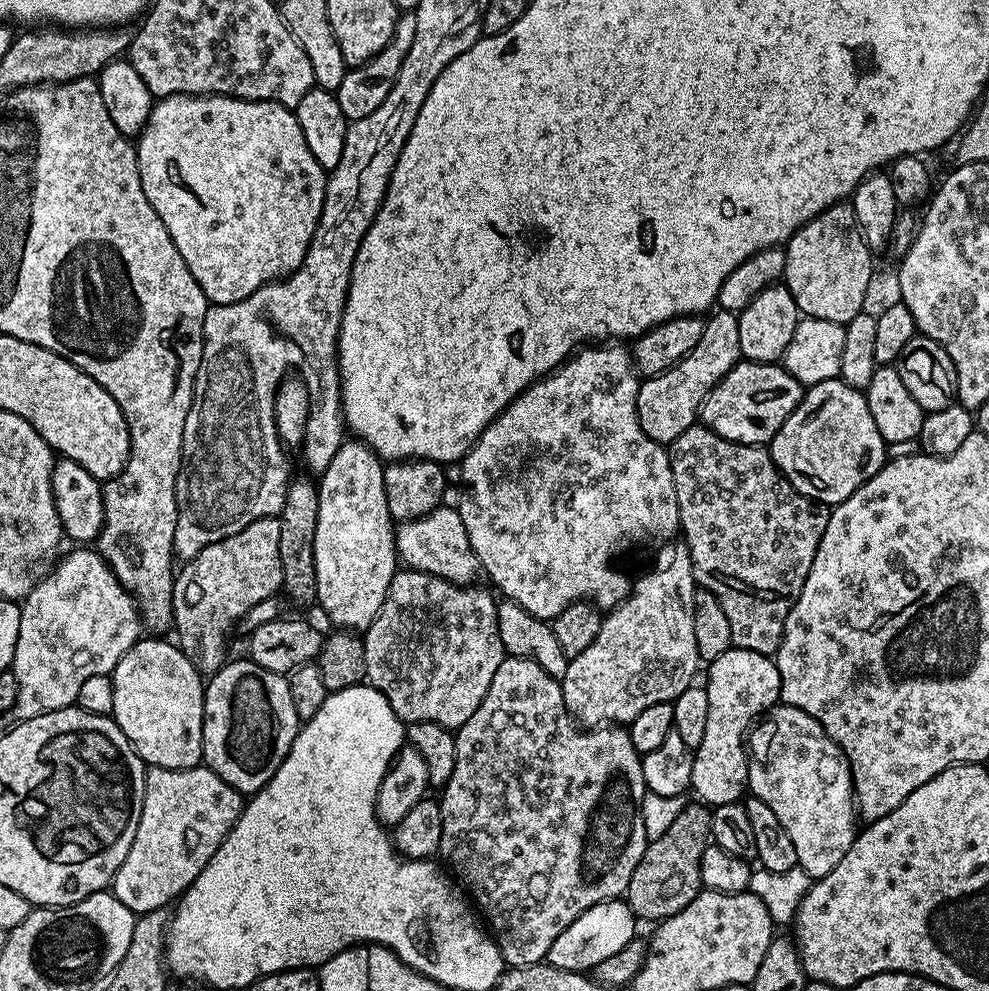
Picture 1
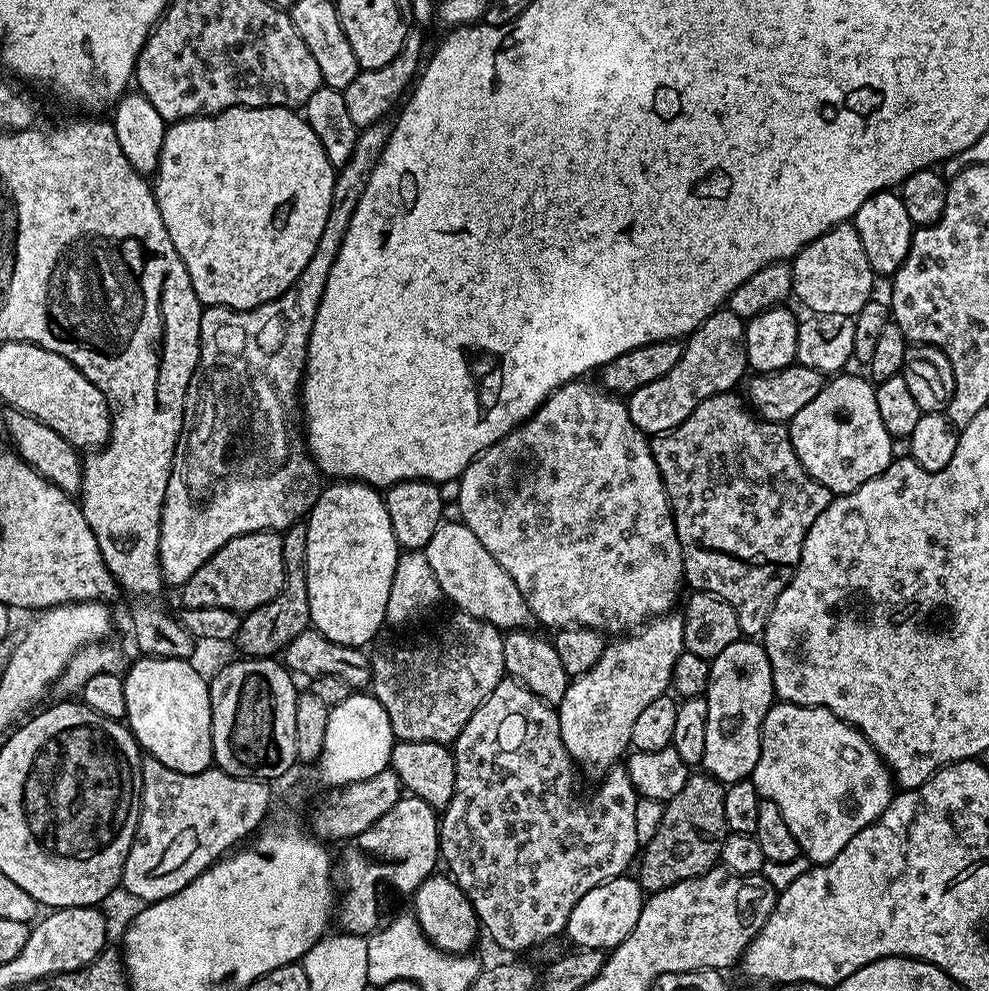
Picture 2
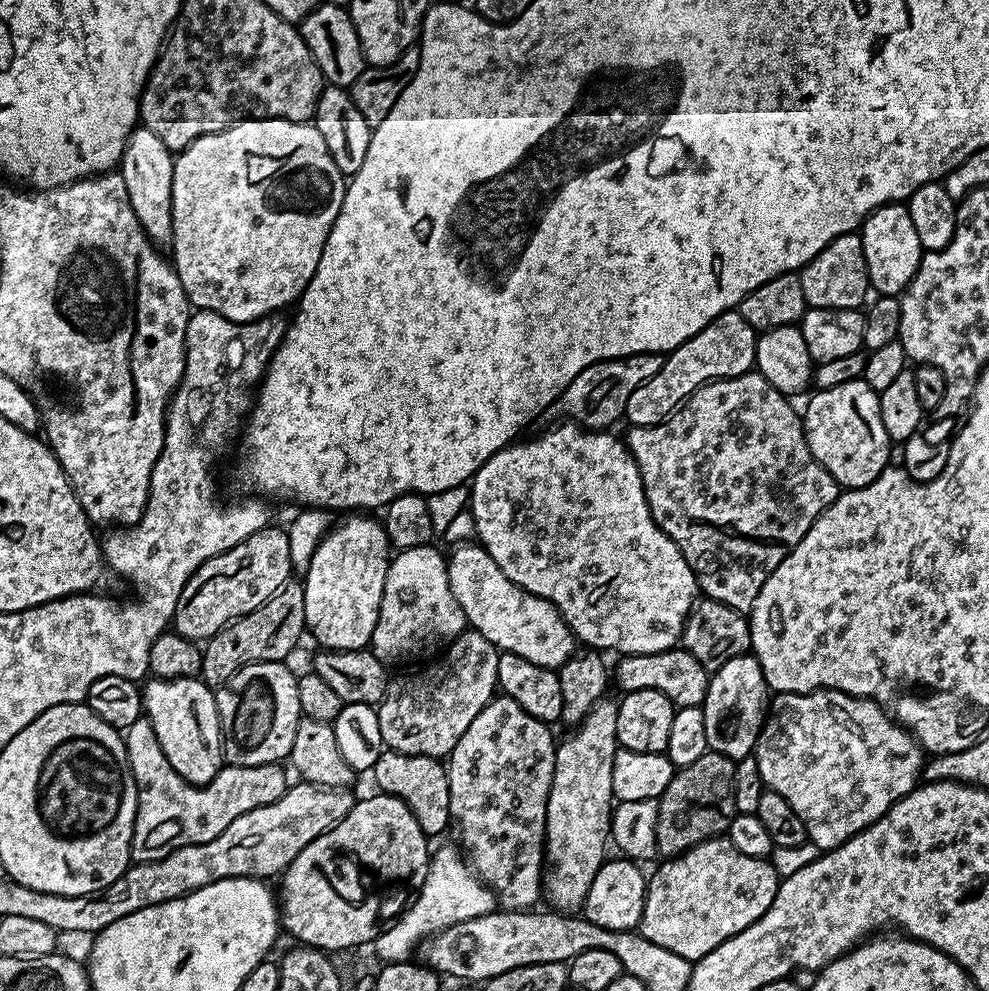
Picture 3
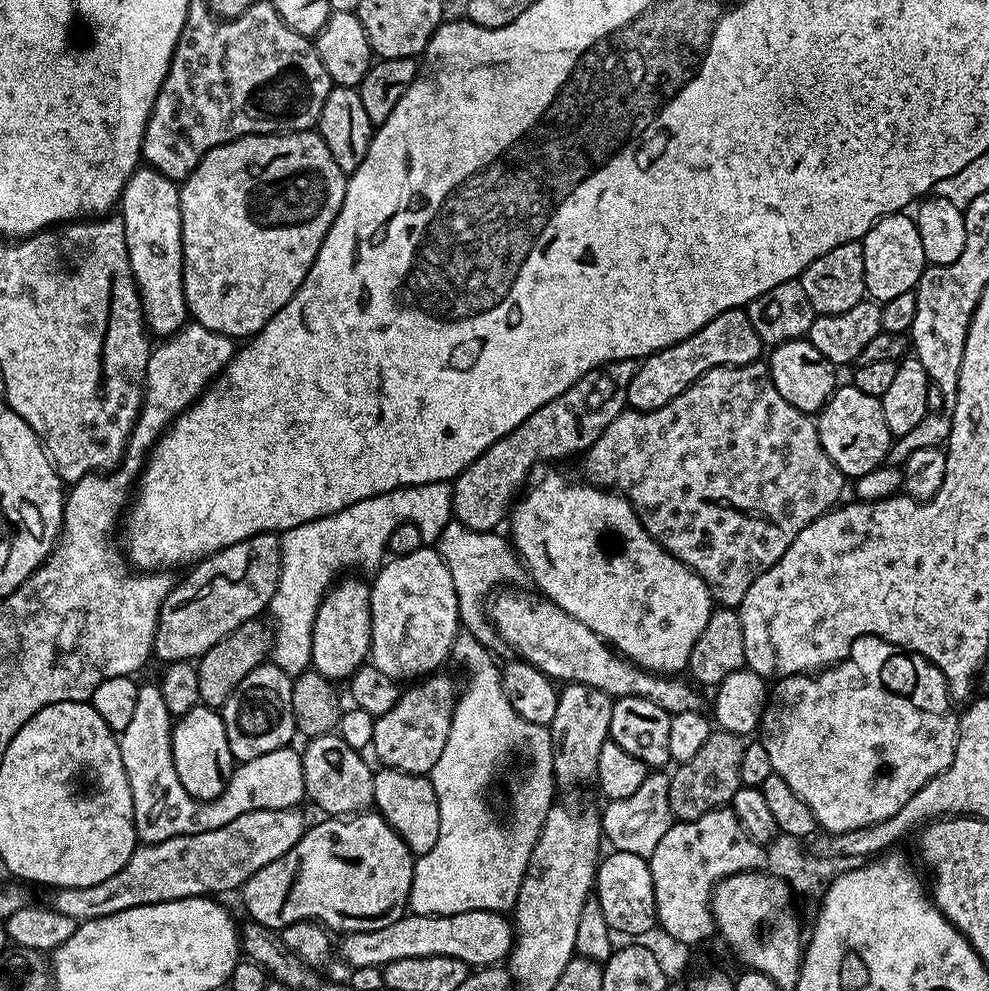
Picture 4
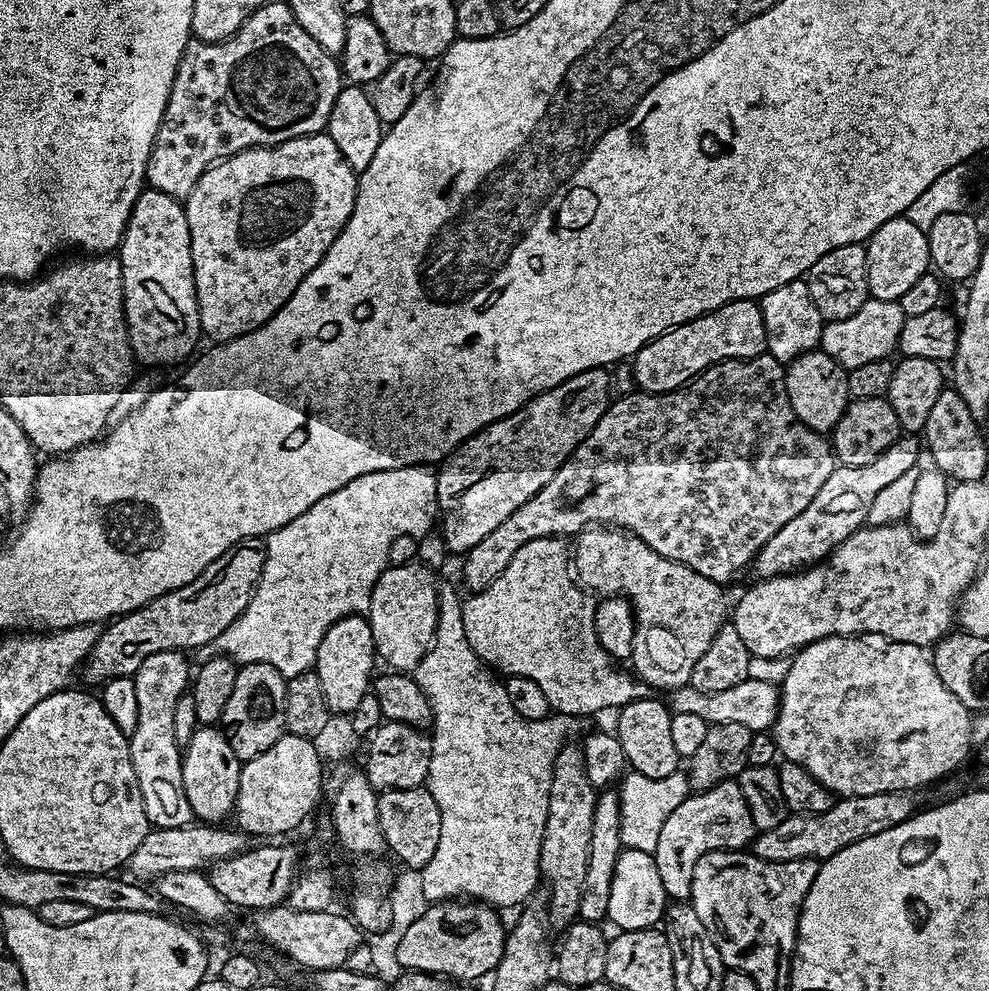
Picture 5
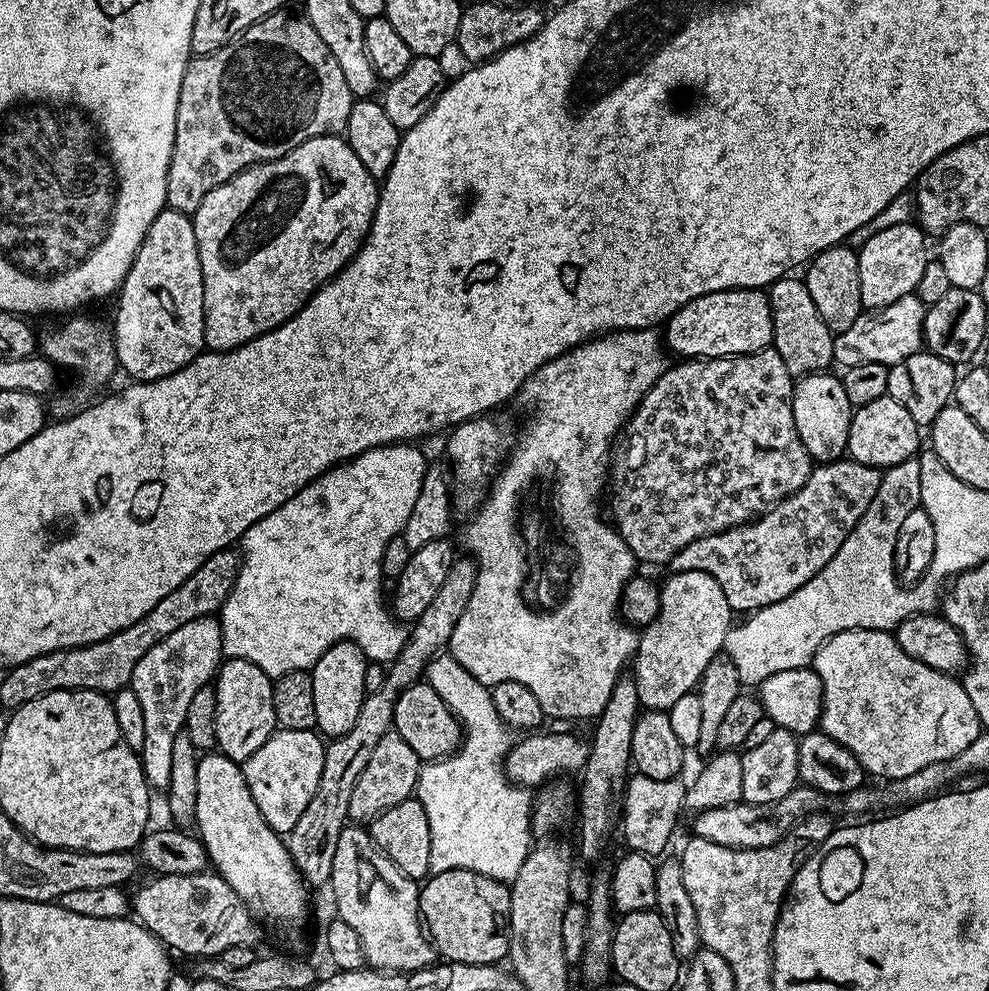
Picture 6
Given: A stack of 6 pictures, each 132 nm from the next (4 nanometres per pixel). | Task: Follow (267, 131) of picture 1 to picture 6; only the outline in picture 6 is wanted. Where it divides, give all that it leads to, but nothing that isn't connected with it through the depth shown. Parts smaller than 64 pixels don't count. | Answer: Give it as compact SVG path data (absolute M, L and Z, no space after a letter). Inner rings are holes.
M343 135L315 136L282 154L277 160L266 160L263 164L255 164L253 168L247 168L245 172L239 172L234 178L222 182L206 198L202 198L202 206L193 212L192 225L194 226L194 238L198 242L198 258L202 266L202 282L204 283L204 342L211 351L228 352L231 348L242 346L278 326L282 326L288 319L296 315L296 311L302 307L313 294L318 291L327 280L337 276L338 273L356 256L357 250L368 237L372 228L372 219L376 217L376 207L380 190L377 177L362 166L358 154L349 146Z

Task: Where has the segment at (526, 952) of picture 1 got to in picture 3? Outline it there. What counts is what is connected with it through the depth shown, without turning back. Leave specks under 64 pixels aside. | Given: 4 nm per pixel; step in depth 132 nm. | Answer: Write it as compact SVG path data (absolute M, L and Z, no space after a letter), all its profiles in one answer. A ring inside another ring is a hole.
M497 694L470 722L446 760L450 814L454 828L460 831L459 843L479 883L494 893L501 909L510 912L535 909L542 900L546 802L558 743L552 731L549 725L526 714L518 702Z

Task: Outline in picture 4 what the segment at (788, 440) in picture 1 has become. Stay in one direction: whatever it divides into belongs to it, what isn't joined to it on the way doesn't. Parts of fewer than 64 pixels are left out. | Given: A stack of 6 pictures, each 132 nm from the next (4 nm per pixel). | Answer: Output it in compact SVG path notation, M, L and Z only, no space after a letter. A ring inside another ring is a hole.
M848 382L846 386L837 387L831 398L824 403L818 413L816 429L834 466L838 466L845 478L855 478L862 474L870 474L870 470L881 467L888 456L888 447L894 443L891 430L886 426L886 418L882 414L879 396L862 394L855 384Z

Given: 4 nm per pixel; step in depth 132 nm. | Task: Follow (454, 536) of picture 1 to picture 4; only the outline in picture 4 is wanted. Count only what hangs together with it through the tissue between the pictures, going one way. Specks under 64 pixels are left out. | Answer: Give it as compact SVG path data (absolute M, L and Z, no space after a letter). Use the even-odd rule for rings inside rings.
M499 592L491 597L486 608L497 637L503 643L505 640L519 659L527 660L551 676L553 681L594 686L594 690L602 690L613 698L646 698L654 702L654 706L662 706L671 717L705 711L704 700L691 683L688 685L680 680L682 678L671 678L666 674L653 674L633 664L613 651L591 623L583 624L580 616L566 614L566 610L547 598L535 600L524 592Z

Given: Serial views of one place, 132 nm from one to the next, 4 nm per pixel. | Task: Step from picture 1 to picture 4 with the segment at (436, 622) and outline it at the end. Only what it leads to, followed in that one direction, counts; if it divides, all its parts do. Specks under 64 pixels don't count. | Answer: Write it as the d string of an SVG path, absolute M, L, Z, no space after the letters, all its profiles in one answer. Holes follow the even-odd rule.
M429 674L409 683L399 698L386 710L386 714L375 717L376 725L370 745L376 751L379 763L385 768L402 770L419 776L431 773L434 762L442 758L446 738L450 738L452 715L458 695L458 684L448 676Z

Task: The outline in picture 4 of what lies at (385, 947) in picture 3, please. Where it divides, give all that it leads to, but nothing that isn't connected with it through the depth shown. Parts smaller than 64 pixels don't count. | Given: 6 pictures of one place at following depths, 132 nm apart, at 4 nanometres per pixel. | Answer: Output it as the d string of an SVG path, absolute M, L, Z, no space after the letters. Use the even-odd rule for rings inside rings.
M460 630L453 640L451 659L457 660L468 671L468 685L456 697L450 738L442 750L442 758L434 762L430 779L434 794L438 794L438 842L434 850L425 856L415 857L414 878L408 899L408 908L417 916L449 916L470 910L512 910L515 909L518 890L530 862L530 854L538 842L538 834L546 822L546 814L557 799L558 785L554 774L554 750L552 729L547 724L526 722L506 702L502 691L501 665L496 664L493 649L488 648L474 634ZM512 751L521 752L528 759L528 773L524 781L512 792L512 817L508 824L500 825L484 791L492 784L496 771L508 760Z

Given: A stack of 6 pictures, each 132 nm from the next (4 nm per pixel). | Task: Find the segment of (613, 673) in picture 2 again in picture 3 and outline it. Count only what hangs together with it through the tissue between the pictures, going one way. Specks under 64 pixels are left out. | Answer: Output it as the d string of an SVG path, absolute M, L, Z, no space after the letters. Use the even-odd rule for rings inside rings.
M611 698L599 700L586 714L586 718L575 725L569 740L561 739L556 746L554 778L546 802L546 868L542 881L542 896L549 900L553 909L568 914L583 909L584 899L606 859L604 851L610 848L612 831L612 810L614 797L614 754L617 750L616 731L618 730L617 701Z

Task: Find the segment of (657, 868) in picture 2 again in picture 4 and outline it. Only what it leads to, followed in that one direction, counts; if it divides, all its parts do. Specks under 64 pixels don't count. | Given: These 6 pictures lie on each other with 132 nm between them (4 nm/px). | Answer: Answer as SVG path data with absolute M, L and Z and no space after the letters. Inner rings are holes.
M713 730L710 738L706 738L705 744L698 749L698 754L694 754L694 758L690 758L685 764L679 765L675 769L676 773L671 773L668 781L670 786L670 810L677 821L702 818L702 814L706 814L710 810L731 805L734 794L742 787L740 771L742 770L742 750L745 743L746 740L743 735L723 730Z

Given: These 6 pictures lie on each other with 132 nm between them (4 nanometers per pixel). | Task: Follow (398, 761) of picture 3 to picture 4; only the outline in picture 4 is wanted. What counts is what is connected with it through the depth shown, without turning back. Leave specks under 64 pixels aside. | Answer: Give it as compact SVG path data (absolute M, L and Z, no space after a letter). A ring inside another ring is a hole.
M377 767L372 773L374 790L372 803L393 830L406 842L413 857L425 856L434 850L434 842L438 842L438 794L434 794L434 786L427 775L419 776L393 768Z

